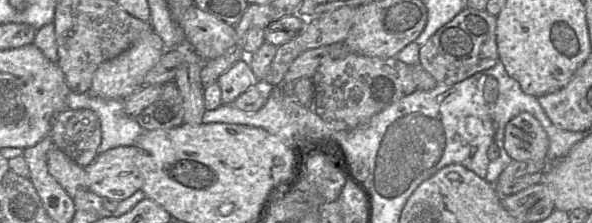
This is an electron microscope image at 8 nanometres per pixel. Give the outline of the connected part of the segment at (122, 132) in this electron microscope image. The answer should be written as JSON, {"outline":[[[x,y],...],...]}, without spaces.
{"outline":[[[69,92],[67,108],[90,109],[101,123],[99,153],[119,146],[134,145],[145,131],[134,117],[125,112],[124,99],[109,99],[90,93]]]}

